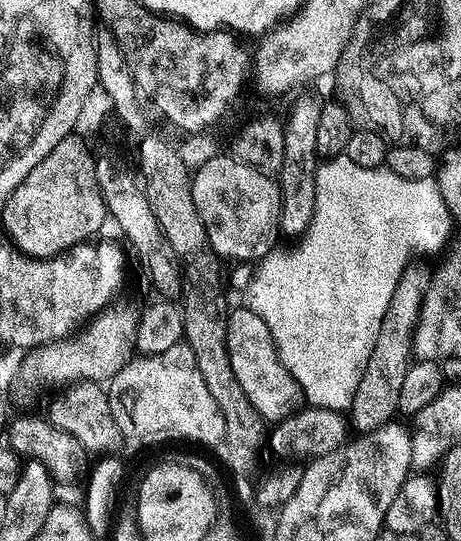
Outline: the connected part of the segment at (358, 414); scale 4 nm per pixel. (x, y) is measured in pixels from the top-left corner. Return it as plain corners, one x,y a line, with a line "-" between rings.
410,266
401,275
401,281
398,282
395,294
387,306
387,314
383,314
375,346
371,346
371,358
367,358
363,378
359,378
359,386
347,410
347,420
352,431
354,428
354,433
375,431
398,415
399,390
413,356
413,332
417,328
417,319
421,313
421,303
426,290
426,285
423,280
421,284
421,276
415,268

